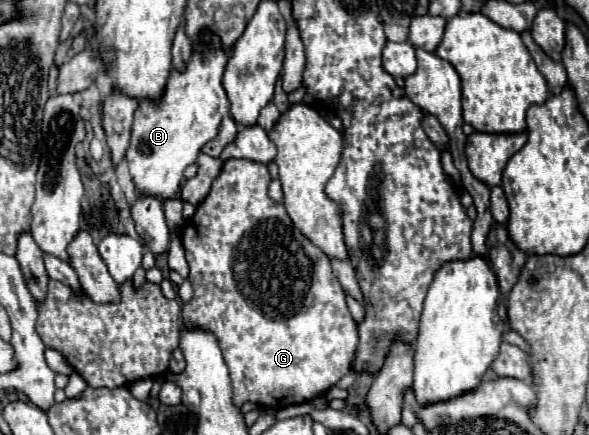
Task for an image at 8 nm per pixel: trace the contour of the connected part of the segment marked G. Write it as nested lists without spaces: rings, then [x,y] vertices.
[[[228,159],[224,163],[220,175],[212,183],[212,189],[210,189],[208,197],[196,207],[196,213],[194,213],[192,221],[188,219],[186,225],[182,227],[180,237],[182,237],[184,251],[186,251],[186,261],[188,261],[188,267],[190,267],[188,279],[194,287],[194,297],[192,297],[190,303],[186,303],[182,307],[182,317],[184,317],[184,325],[188,329],[212,331],[216,335],[218,345],[220,345],[222,355],[224,355],[224,361],[226,361],[228,371],[230,371],[232,403],[236,407],[242,407],[246,401],[252,401],[252,403],[268,407],[268,409],[284,409],[288,405],[308,403],[316,397],[326,395],[326,391],[340,377],[344,377],[346,373],[352,371],[354,353],[356,353],[356,347],[358,347],[358,325],[348,311],[346,293],[344,293],[342,285],[336,281],[336,275],[332,273],[330,259],[292,225],[292,219],[288,217],[284,205],[280,205],[280,203],[276,203],[268,197],[268,183],[270,183],[270,173],[268,173],[268,167],[264,163],[256,163],[256,161],[248,161],[248,159]]]

